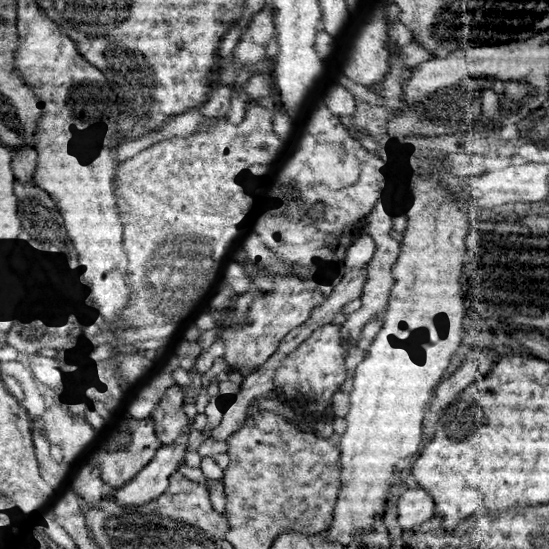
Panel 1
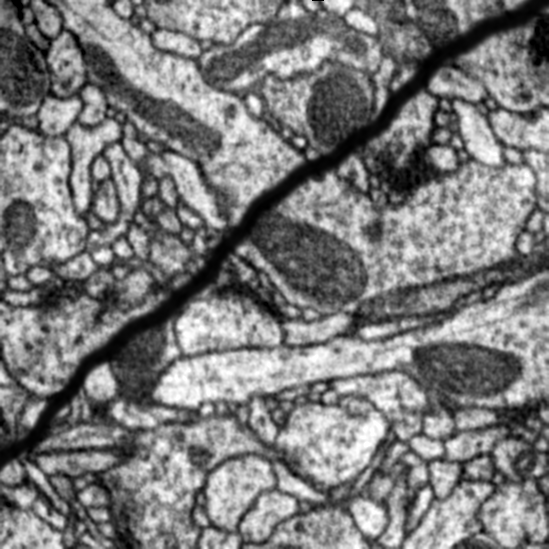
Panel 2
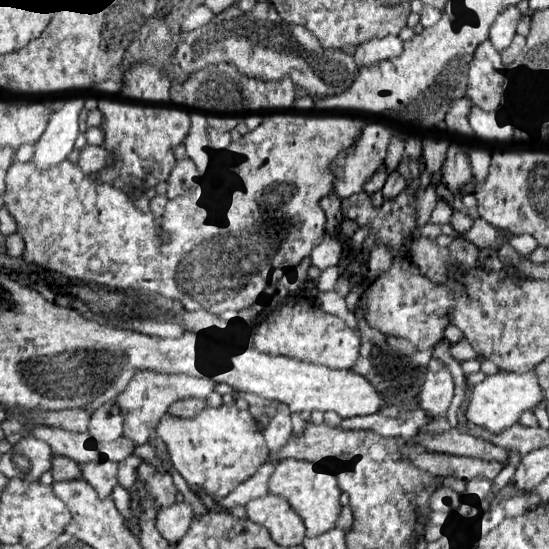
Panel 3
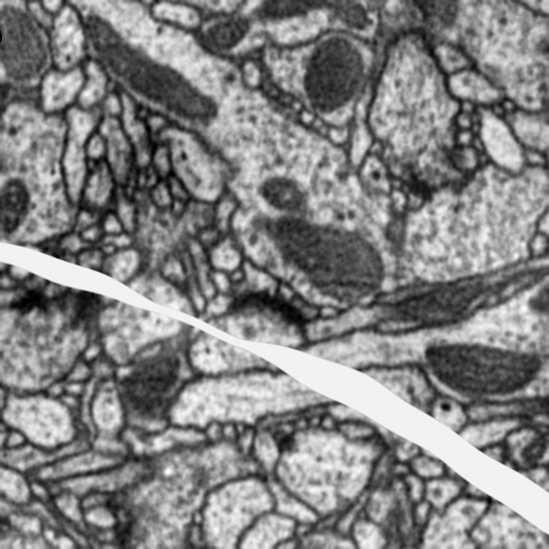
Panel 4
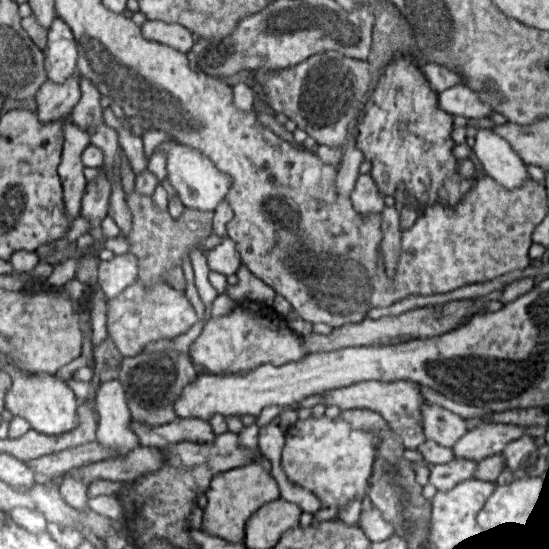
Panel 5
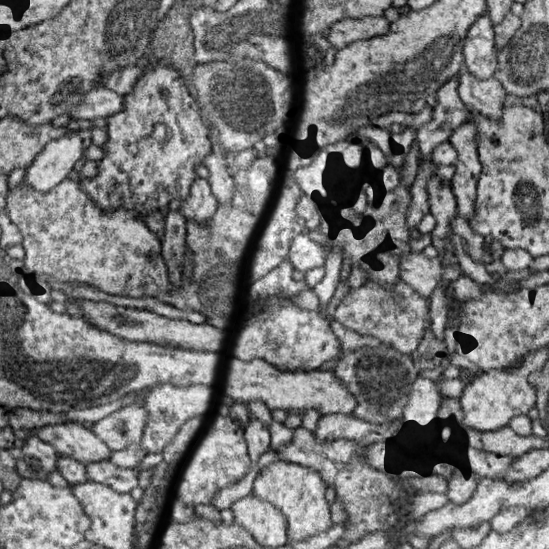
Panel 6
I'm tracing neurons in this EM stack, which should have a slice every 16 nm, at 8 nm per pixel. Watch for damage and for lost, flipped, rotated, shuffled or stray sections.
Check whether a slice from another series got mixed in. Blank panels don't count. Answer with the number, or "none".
1

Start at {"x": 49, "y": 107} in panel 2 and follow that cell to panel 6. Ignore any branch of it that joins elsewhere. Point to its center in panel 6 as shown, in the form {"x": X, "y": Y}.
{"x": 485, "y": 97}

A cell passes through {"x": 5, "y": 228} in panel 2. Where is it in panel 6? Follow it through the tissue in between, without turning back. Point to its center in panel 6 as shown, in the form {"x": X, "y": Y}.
{"x": 516, "y": 198}

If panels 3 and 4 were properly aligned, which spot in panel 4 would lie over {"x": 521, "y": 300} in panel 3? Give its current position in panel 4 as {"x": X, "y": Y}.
{"x": 21, "y": 327}

